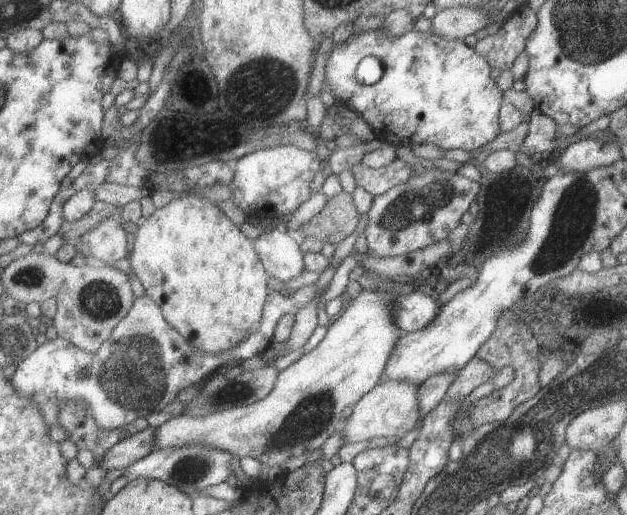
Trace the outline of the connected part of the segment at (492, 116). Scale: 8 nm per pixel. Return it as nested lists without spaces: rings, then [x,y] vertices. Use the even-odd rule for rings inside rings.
[[[381,27],[366,31],[354,37],[350,43],[345,40],[333,45],[330,56],[321,63],[324,66],[324,83],[328,84],[334,99],[351,107],[372,129],[380,142],[397,146],[411,143],[429,143],[445,149],[462,149],[474,155],[500,132],[498,114],[503,101],[502,92],[490,79],[489,63],[467,47],[463,40],[451,40],[415,29],[399,36],[388,36]],[[363,57],[376,57],[382,63],[382,75],[376,83],[361,84],[356,77],[356,65]]]

